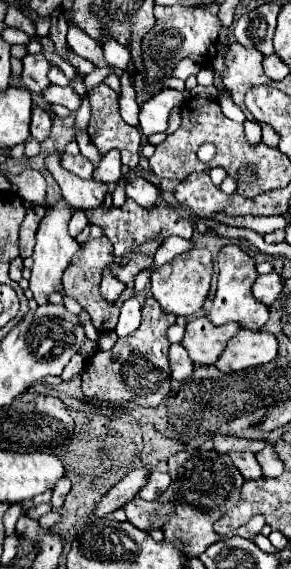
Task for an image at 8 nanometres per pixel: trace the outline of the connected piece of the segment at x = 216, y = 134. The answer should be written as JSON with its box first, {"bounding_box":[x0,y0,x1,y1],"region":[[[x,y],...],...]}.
{"bounding_box":[149,98,259,180],"region":[[[191,98],[181,106],[181,126],[179,130],[175,130],[173,134],[169,134],[161,144],[155,146],[155,154],[149,158],[149,168],[153,170],[155,176],[159,178],[169,178],[169,180],[185,180],[187,174],[191,172],[203,172],[207,168],[205,162],[201,162],[197,158],[197,148],[205,142],[215,144],[217,154],[213,158],[213,162],[209,162],[209,166],[223,166],[227,170],[229,176],[237,178],[241,168],[253,168],[251,160],[259,160],[259,152],[255,148],[243,148],[245,144],[245,134],[243,134],[243,126],[225,118],[219,104],[215,100],[197,100]]]}

